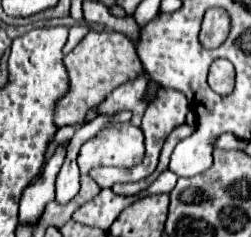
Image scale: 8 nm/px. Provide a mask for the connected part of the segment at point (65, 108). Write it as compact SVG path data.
M90 31L74 47L74 51L70 51L64 57L64 67L68 71L68 91L64 93L64 99L56 103L56 111L54 111L56 127L82 123L84 115L92 107L100 105L112 93L114 87L142 73L142 63L138 59L134 43L126 35L116 31Z

